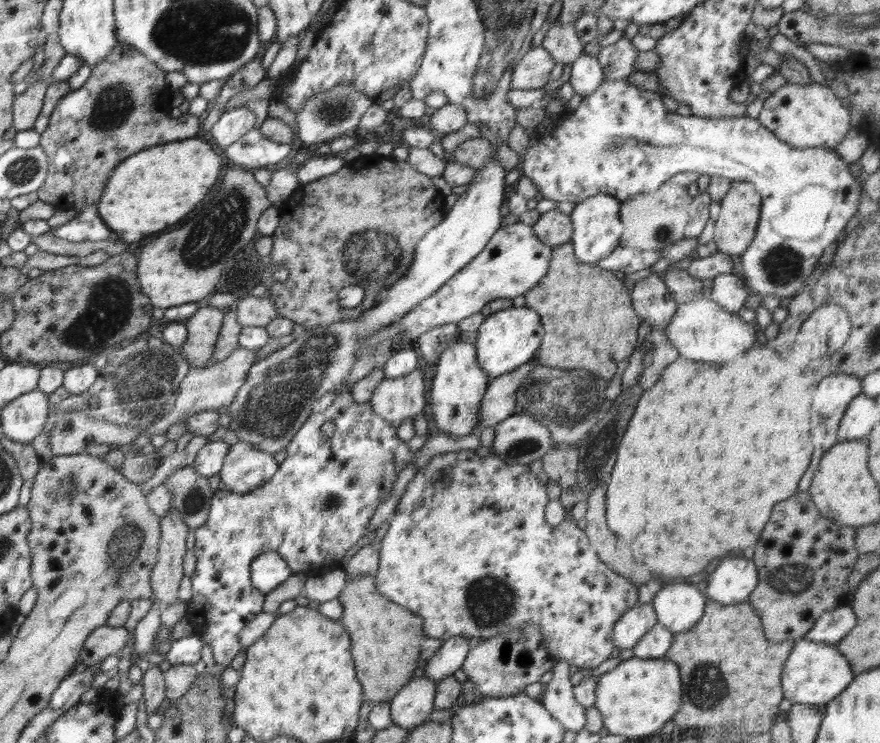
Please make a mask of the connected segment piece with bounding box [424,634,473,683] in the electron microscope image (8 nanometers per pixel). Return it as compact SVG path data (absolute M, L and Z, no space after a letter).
M462 634L451 636L443 641L443 645L436 651L436 654L428 660L424 678L438 683L444 678L453 677L463 665L472 645L470 638Z

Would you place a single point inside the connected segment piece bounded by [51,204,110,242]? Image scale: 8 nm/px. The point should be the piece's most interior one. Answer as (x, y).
(87, 225)

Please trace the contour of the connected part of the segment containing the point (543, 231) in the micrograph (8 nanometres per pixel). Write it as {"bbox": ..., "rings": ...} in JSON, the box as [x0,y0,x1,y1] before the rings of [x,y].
{"bbox":[531,209,573,247],"rings":[[[552,209],[541,214],[531,227],[535,235],[544,244],[551,247],[568,242],[573,233],[571,216],[558,209]]]}

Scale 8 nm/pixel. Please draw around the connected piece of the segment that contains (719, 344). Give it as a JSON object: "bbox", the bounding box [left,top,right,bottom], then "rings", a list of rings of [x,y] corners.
{"bbox":[662,295,761,362],"rings":[[[702,295],[683,303],[678,302],[675,315],[662,331],[668,342],[678,349],[679,356],[696,362],[722,362],[742,354],[761,341],[756,336],[757,329],[758,325],[744,322],[737,313],[724,310],[717,302]]]}

